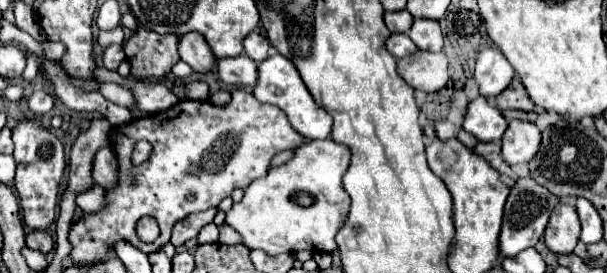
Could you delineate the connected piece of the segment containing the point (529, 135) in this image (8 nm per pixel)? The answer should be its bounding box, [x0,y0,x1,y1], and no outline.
[502,119,540,165]

